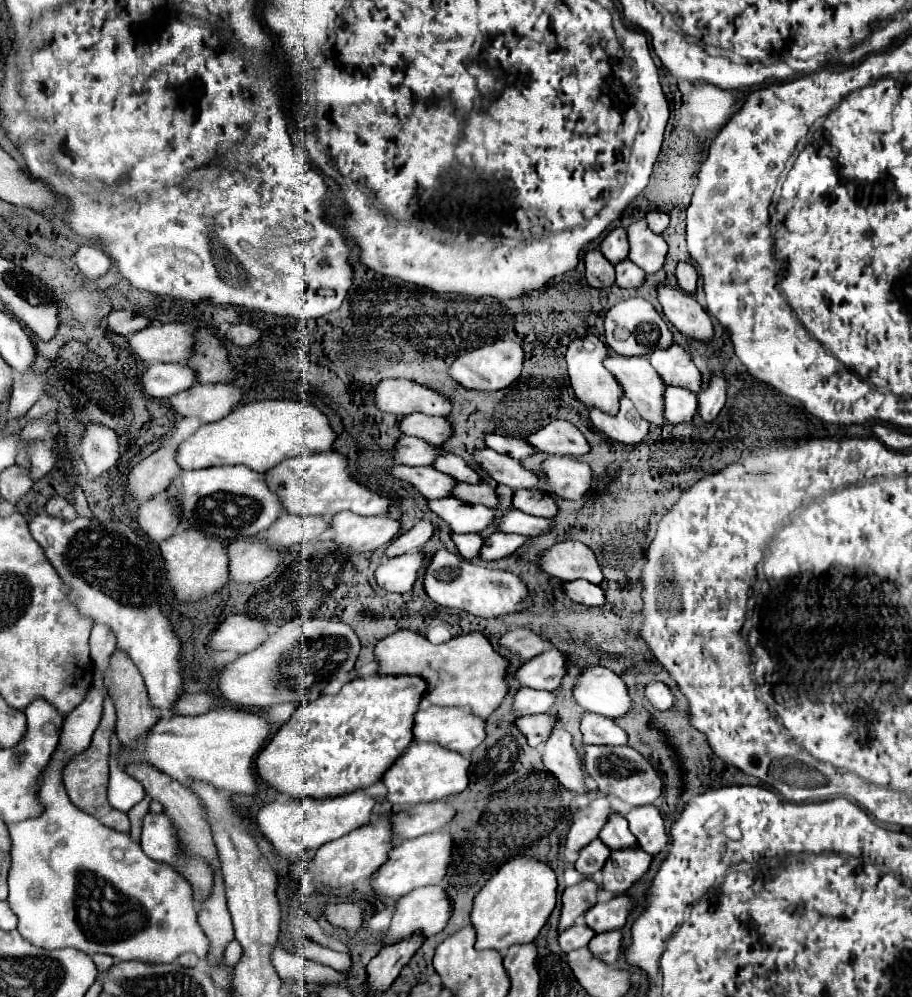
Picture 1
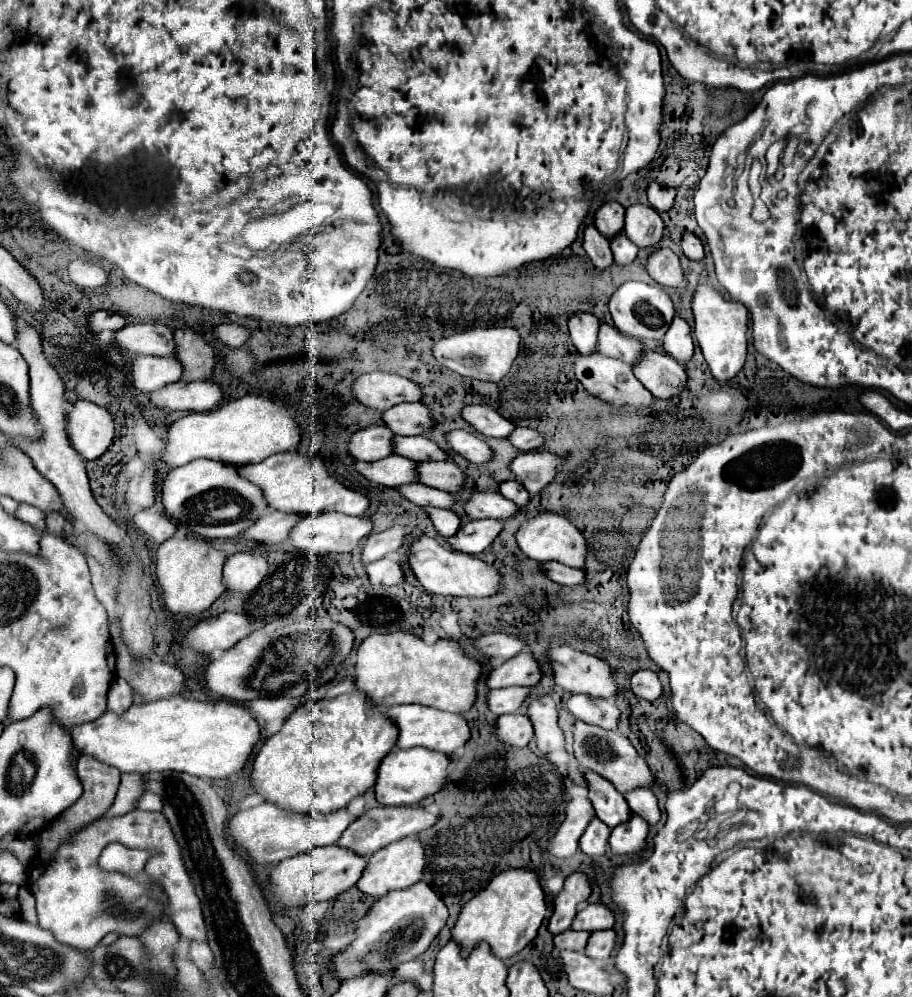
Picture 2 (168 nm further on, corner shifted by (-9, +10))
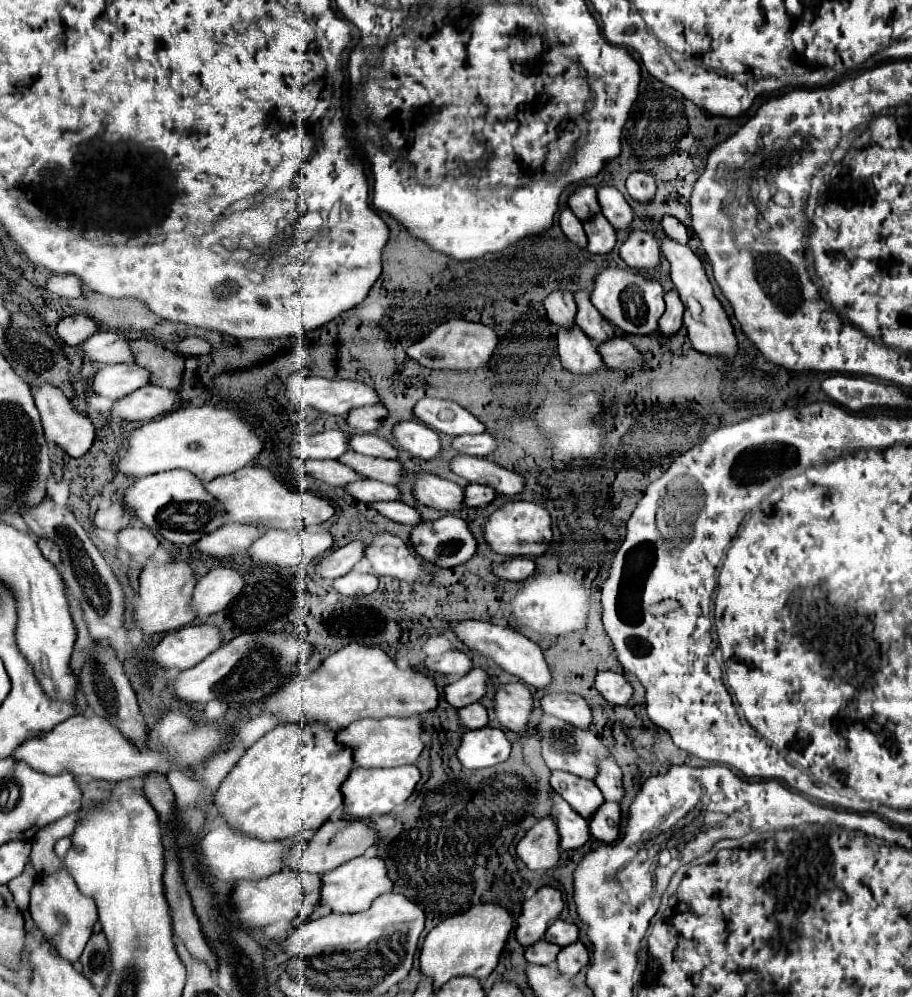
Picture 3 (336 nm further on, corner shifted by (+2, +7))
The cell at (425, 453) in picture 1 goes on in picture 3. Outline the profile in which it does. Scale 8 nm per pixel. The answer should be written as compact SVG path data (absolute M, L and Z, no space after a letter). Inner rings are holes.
M333 429L333 431L323 431L317 435L303 435L295 433L291 437L291 453L295 457L303 459L337 459L341 457L349 447L349 433Z

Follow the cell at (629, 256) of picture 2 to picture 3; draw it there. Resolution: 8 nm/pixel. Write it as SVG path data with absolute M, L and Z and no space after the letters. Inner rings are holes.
M593 215L585 225L585 235L587 235L587 249L591 253L609 253L615 247L615 229L603 215Z

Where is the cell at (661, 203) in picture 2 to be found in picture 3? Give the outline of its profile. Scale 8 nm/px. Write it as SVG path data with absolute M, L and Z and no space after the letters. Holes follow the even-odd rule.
M635 171L627 177L627 191L637 201L649 201L655 195L657 185L651 175L647 175L643 171Z

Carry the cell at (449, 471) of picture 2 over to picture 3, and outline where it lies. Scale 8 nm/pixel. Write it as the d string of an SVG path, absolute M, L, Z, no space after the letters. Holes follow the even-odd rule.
M347 451L343 453L339 459L339 463L351 467L357 475L361 475L363 479L373 479L373 481L381 481L381 483L391 483L395 485L399 479L399 471L401 465L397 461L391 459L371 459L367 455L359 455L355 451Z

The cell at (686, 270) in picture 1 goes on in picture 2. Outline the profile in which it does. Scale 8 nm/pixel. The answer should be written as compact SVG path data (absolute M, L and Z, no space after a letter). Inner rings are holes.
M686 232L684 238L682 238L682 250L684 250L684 256L688 260L702 260L704 258L704 248L702 248L702 242L698 240L698 236Z

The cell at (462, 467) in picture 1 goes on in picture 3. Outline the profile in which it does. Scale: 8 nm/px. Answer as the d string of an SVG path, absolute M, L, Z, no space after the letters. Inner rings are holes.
M367 433L351 435L349 449L355 453L361 453L361 455L383 457L383 459L395 459L397 457L397 449L389 441L385 441L377 435L367 435Z

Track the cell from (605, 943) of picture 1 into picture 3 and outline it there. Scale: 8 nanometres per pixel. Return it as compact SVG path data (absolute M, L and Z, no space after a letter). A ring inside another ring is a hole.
M579 941L577 943L571 943L567 947L563 947L557 955L557 969L563 973L563 975L577 975L581 967L585 967L589 963L589 955L587 955L587 949L585 945L581 945Z

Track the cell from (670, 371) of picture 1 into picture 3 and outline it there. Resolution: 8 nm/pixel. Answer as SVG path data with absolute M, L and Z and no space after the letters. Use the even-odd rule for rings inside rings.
M673 289L673 291L667 291L665 293L665 313L661 315L659 319L659 331L665 335L665 337L671 337L675 335L681 325L683 325L683 303L679 299L679 293Z

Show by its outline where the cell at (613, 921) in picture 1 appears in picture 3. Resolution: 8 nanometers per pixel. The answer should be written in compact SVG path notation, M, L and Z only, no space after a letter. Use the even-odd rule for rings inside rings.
M557 919L557 921L545 931L543 941L553 943L553 945L559 945L559 947L567 947L567 945L575 943L577 937L579 937L579 931L577 931L577 925L575 925L575 923L565 923L563 919Z

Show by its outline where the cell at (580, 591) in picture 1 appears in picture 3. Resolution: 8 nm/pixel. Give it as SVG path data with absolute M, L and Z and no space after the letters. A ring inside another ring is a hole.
M507 559L499 565L491 565L491 571L499 579L507 581L525 581L535 573L535 563L529 559Z

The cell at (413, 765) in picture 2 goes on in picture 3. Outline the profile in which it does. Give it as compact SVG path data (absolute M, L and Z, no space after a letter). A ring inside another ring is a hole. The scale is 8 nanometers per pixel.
M403 765L395 769L353 769L341 787L345 817L347 819L369 819L371 815L391 813L413 793L419 779L421 775L415 765Z

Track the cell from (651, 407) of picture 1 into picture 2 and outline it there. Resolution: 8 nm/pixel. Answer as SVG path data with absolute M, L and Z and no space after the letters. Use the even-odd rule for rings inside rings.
M608 324L600 326L600 332L598 332L598 352L600 354L634 366L634 360L638 360L638 352L642 352L642 348L644 344L640 340L624 336Z

